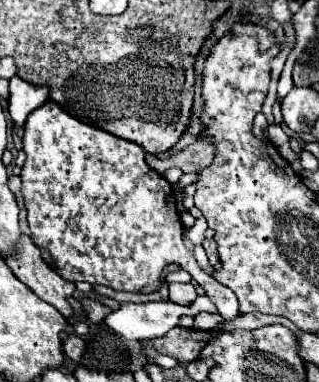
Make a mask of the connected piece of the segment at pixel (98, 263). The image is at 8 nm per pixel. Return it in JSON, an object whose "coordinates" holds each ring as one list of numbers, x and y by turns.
{"coordinates":[[45,102,33,110,23,126,23,150,27,160,21,170,21,194,27,208,27,220,33,234,33,242,45,248,55,264,55,272,69,282,89,282,103,284,113,290,141,292,147,284,163,284,163,268,171,262,181,264,191,272,209,300,217,306,223,320,235,320,239,316,237,296,205,274,195,258,183,244,183,224,177,210,177,200,171,184,157,174,145,162,145,150,135,144,121,140,105,130,87,126,77,118,69,116,53,102]]}

